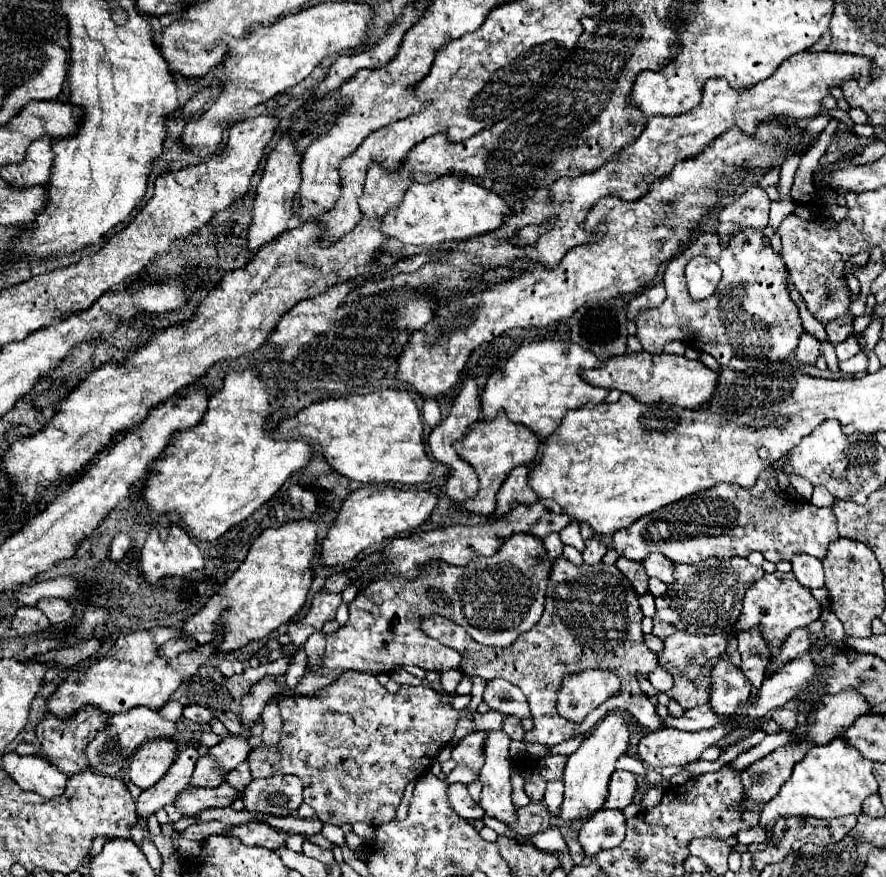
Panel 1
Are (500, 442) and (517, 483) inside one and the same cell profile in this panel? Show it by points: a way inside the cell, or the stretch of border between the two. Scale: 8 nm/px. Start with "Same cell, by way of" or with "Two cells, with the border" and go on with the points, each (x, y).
Two cells, with the border (491, 519), (497, 508), (497, 493), (500, 491), (501, 485), (517, 467), (529, 466), (531, 463), (535, 463)

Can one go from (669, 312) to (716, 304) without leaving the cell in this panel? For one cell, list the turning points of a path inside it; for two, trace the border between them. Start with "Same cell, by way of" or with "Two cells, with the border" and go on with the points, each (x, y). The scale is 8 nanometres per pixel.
Same cell, by way of (691, 312)

